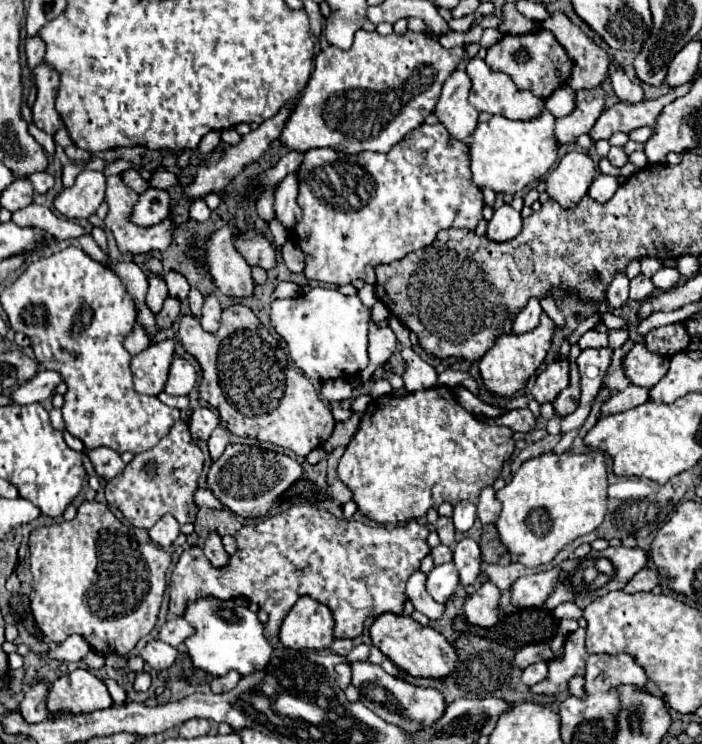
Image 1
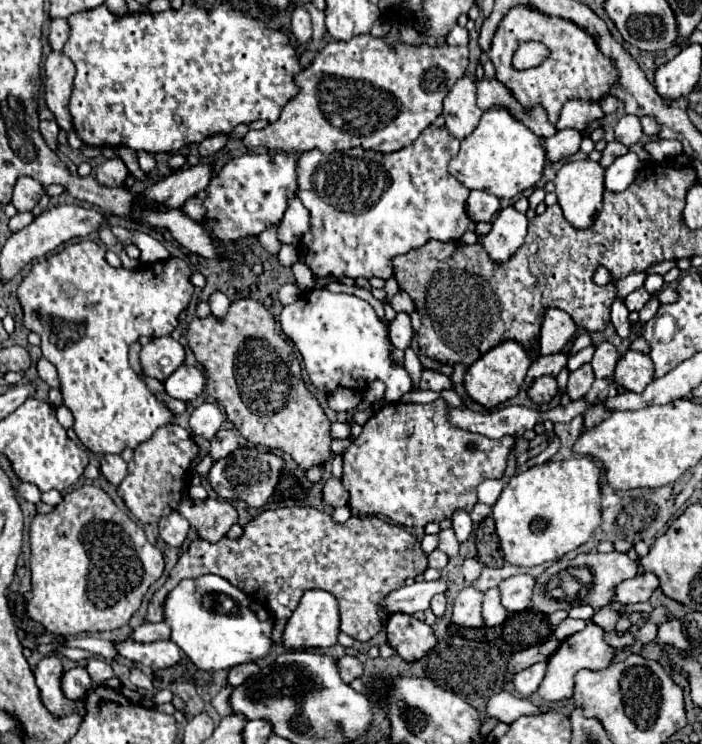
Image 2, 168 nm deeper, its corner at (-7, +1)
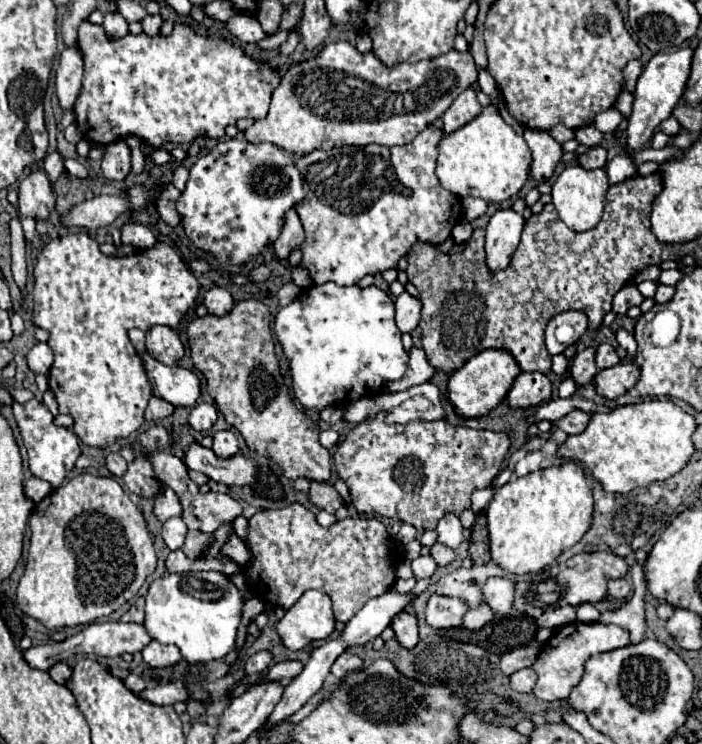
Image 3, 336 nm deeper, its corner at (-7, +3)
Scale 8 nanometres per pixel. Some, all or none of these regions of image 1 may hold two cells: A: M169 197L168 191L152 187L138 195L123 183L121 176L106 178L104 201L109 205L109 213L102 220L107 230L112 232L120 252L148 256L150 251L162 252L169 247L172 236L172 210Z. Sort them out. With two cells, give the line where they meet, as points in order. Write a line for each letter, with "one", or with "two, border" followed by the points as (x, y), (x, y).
A: two, border (139, 195), (128, 213), (129, 219), (135, 225), (152, 226), (171, 216)

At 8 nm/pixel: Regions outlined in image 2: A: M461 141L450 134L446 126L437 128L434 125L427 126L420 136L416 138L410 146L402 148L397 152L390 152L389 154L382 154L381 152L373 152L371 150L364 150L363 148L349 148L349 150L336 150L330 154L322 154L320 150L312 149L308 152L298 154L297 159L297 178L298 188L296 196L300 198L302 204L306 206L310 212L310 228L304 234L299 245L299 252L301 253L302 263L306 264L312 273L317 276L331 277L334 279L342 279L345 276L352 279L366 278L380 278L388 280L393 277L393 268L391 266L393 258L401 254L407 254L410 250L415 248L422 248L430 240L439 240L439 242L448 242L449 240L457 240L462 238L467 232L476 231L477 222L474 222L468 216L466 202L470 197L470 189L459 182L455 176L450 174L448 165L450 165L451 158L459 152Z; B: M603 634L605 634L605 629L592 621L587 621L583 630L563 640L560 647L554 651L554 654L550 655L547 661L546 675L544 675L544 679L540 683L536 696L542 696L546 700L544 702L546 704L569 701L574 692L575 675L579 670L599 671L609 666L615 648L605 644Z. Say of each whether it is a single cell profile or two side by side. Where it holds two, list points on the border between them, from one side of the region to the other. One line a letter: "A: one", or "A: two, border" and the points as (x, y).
A: one
B: one

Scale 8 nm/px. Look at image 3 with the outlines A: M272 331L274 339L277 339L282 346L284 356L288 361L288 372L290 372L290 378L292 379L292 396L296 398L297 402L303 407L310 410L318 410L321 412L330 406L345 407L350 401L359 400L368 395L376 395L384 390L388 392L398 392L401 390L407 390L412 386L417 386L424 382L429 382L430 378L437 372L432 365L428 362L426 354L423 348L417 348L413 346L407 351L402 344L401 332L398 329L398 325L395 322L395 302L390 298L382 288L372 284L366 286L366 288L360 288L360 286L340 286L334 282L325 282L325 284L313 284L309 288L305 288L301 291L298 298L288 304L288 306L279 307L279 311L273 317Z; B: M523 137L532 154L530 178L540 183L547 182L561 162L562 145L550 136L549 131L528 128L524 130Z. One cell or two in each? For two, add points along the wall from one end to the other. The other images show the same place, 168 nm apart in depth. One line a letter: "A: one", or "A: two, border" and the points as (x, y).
A: two, border (407, 351), (408, 361), (402, 377), (391, 381), (384, 389)
B: one

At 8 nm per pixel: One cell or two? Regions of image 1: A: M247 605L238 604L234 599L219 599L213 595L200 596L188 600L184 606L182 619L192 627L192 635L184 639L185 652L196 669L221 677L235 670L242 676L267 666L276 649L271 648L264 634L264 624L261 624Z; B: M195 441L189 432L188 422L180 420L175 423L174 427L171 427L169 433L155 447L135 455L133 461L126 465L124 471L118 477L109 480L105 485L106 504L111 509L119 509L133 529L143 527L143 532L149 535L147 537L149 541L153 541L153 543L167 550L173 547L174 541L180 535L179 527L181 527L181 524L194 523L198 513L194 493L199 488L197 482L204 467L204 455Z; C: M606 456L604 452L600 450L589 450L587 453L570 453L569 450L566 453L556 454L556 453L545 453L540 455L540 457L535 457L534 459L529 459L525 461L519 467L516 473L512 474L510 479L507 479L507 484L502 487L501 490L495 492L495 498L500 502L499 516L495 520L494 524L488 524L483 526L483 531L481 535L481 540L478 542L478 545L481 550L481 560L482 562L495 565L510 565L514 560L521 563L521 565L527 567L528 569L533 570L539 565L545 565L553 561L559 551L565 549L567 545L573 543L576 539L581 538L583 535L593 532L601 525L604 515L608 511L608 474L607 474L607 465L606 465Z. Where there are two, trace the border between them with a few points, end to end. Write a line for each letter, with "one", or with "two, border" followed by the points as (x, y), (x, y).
A: one
B: two, border (180, 524), (167, 513), (163, 514), (146, 532)
C: two, border (494, 524), (500, 543), (514, 559)

